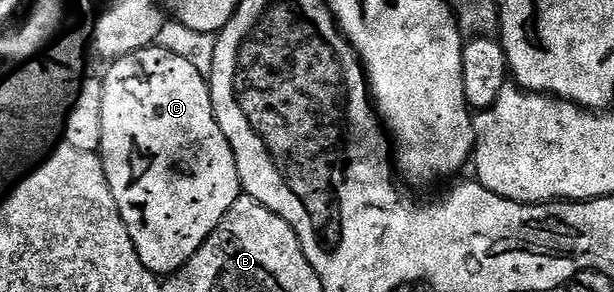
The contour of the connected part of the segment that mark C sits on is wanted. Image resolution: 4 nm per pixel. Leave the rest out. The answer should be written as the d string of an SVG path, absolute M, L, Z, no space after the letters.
M155 44L149 50L138 51L126 59L119 59L112 70L104 74L106 87L104 88L104 140L100 157L106 165L106 175L112 188L112 196L116 196L116 204L120 208L120 216L132 236L132 244L144 264L155 276L170 276L182 269L200 247L210 239L210 235L226 220L226 213L236 204L238 198L243 197L242 180L238 175L236 156L216 120L216 112L210 95L210 83L207 75L200 73L184 56L176 56L172 52L162 49Z

